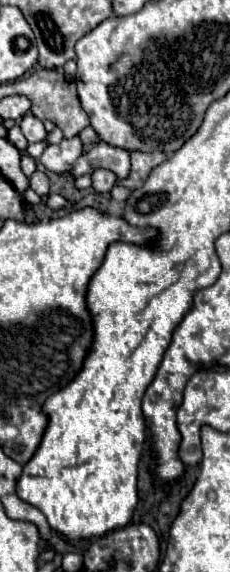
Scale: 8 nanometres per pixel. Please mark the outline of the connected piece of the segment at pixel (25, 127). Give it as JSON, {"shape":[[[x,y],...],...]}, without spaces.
{"shape":[[[27,114],[27,116],[21,120],[19,126],[21,126],[25,138],[29,140],[29,144],[33,144],[33,142],[43,142],[45,136],[47,136],[47,132],[45,132],[45,128],[43,128],[43,122],[41,122],[39,118],[35,118],[33,114]]]}

